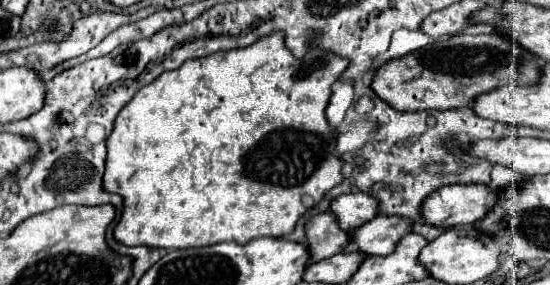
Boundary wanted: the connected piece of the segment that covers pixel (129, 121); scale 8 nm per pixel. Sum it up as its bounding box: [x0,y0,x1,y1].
[104,34,348,250]

